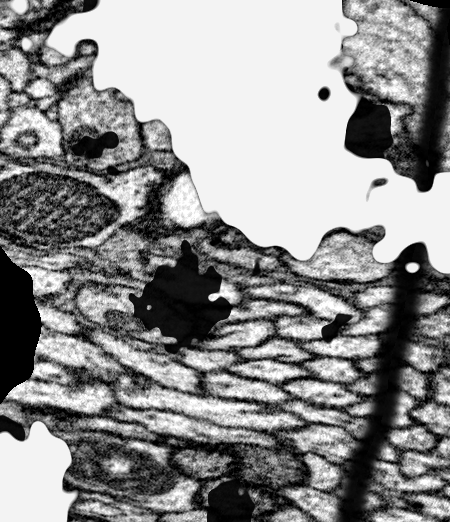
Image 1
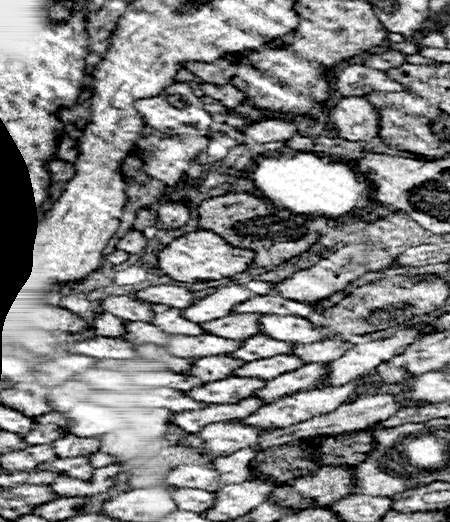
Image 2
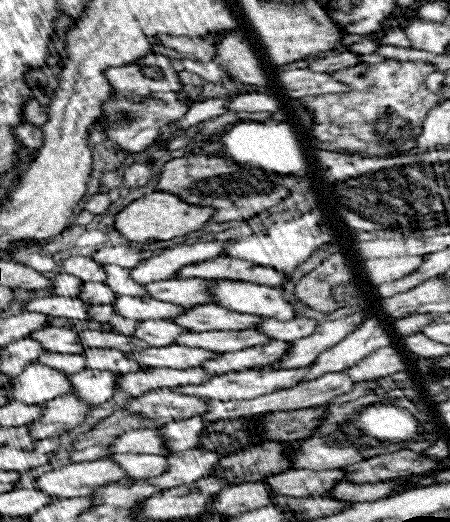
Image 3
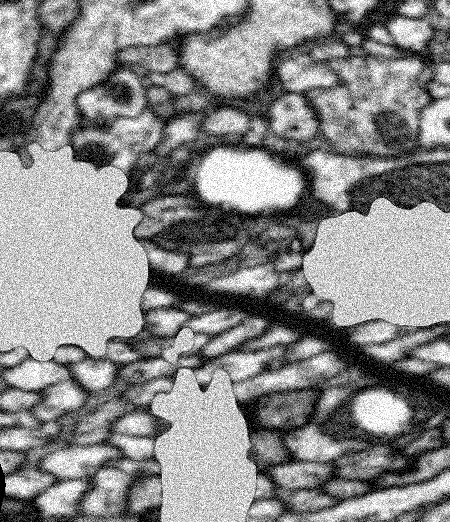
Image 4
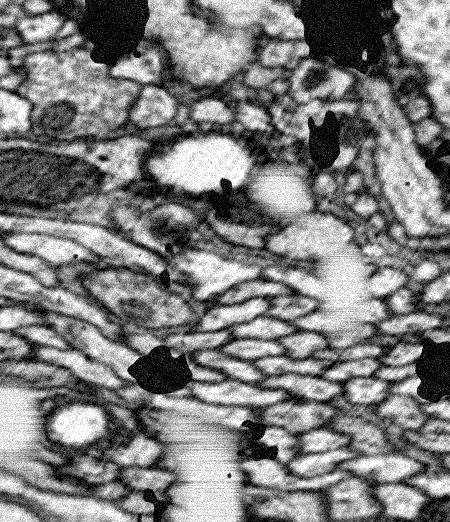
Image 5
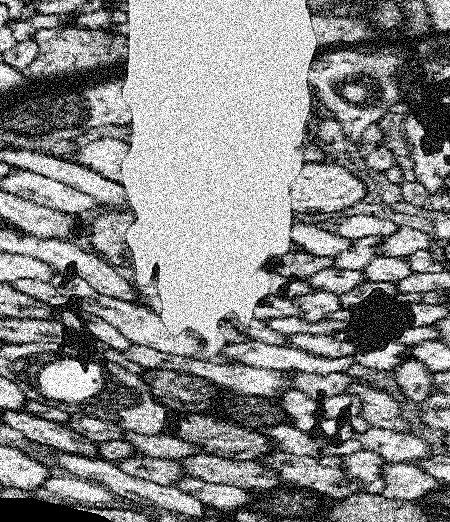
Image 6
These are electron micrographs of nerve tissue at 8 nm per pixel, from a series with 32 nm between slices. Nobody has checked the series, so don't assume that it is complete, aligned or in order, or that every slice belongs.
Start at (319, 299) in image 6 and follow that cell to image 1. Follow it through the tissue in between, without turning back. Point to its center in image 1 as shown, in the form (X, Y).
(338, 371)

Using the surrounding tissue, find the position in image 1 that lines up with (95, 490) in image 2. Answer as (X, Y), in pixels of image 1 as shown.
(401, 487)

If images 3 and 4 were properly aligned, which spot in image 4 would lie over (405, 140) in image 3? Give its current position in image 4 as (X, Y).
(407, 139)

